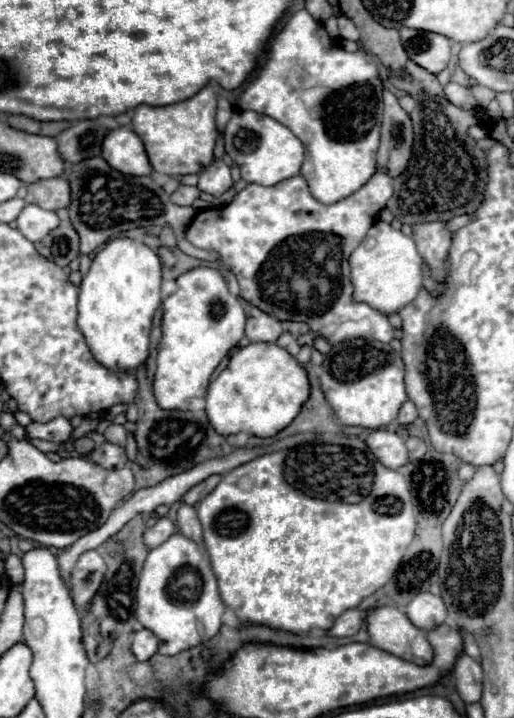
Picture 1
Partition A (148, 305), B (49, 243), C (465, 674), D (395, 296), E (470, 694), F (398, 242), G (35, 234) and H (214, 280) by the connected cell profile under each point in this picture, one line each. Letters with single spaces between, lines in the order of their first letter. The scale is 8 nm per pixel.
A
B
C E
D F
G
H

